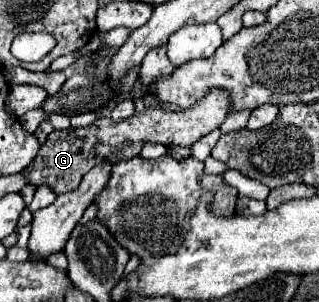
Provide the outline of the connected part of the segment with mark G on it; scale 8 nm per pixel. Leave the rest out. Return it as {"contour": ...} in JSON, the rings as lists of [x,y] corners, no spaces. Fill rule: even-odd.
{"contour":[[[211,89],[199,103],[185,111],[171,111],[165,107],[145,109],[143,113],[135,113],[129,119],[113,121],[111,117],[99,117],[89,127],[77,127],[67,131],[53,131],[47,141],[41,145],[37,157],[23,169],[27,175],[27,185],[43,187],[47,185],[53,193],[61,195],[79,187],[85,173],[101,165],[103,161],[127,161],[141,153],[141,143],[163,143],[165,147],[183,145],[191,147],[199,137],[217,129],[223,119],[231,113],[231,99],[223,89]]]}

